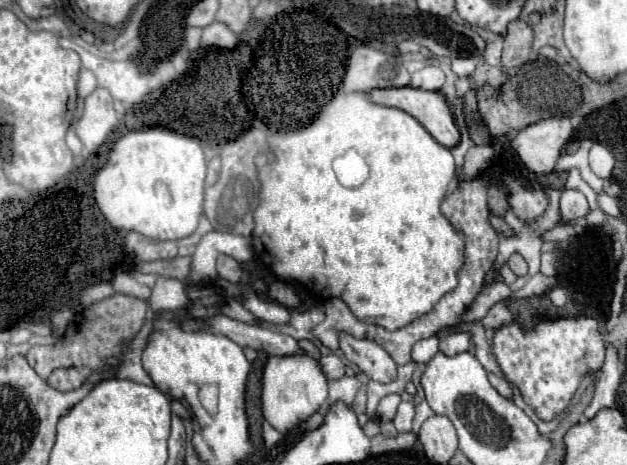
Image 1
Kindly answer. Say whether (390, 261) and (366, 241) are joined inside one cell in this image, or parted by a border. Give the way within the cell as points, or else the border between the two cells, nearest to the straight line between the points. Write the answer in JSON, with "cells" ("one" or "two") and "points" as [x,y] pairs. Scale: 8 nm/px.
{"cells":"one","points":[[384,245]]}

